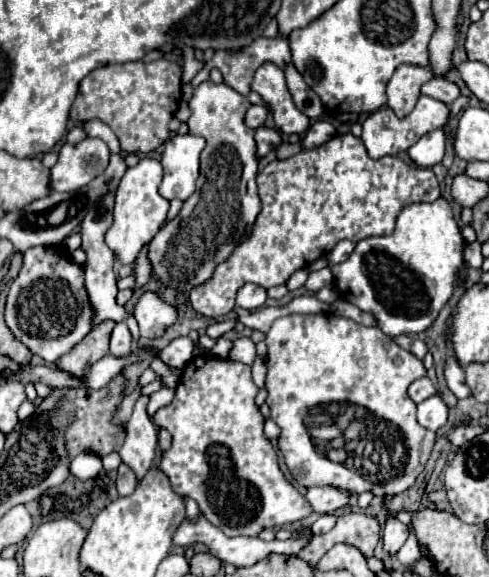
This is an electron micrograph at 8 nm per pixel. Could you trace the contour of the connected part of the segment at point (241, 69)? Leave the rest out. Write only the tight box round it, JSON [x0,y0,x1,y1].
[191,37,291,95]

